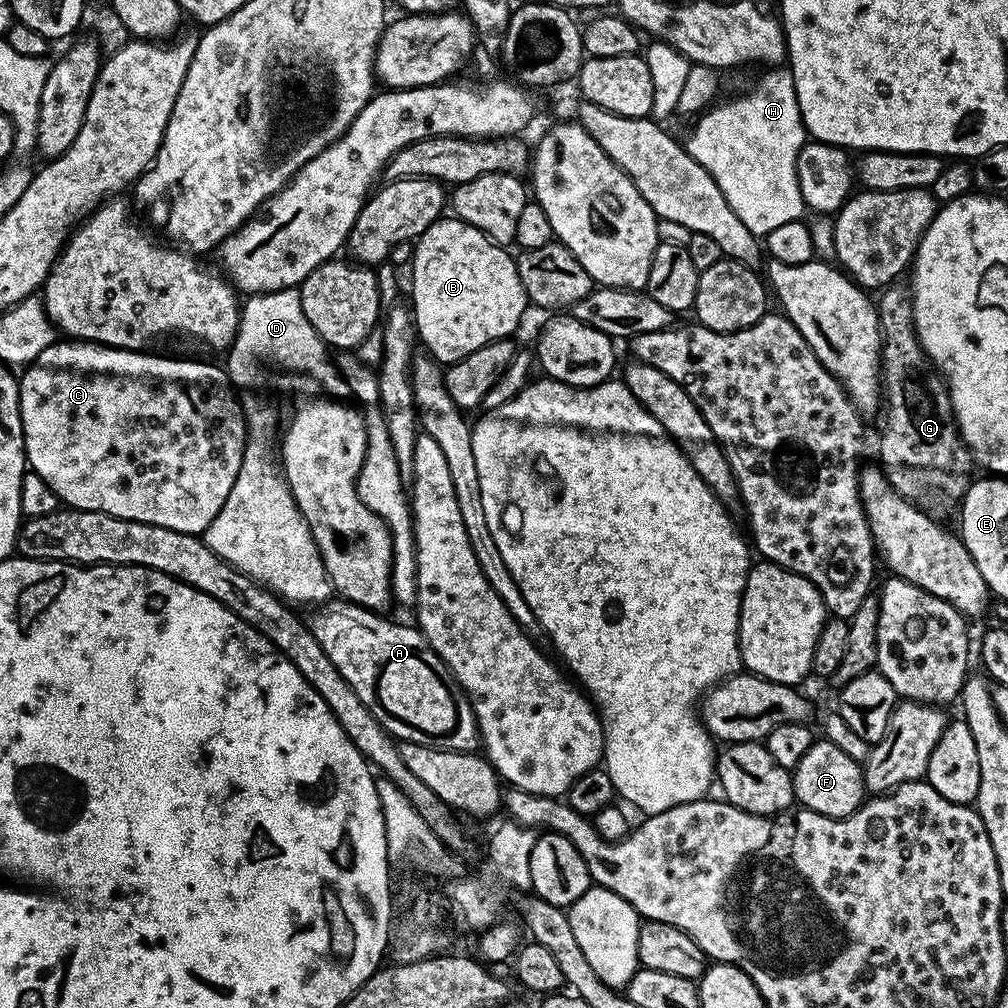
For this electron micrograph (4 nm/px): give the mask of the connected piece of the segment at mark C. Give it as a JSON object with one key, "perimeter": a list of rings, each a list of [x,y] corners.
{"perimeter":[[[60,340],[43,351],[33,364],[23,369],[19,377],[20,417],[24,431],[24,455],[31,471],[44,479],[46,486],[67,507],[91,512],[105,512],[114,518],[146,522],[170,530],[200,536],[214,522],[218,510],[226,502],[226,494],[234,487],[234,478],[246,455],[244,448],[245,417],[241,413],[241,401],[225,369],[218,363],[207,364],[204,360],[163,360],[162,357],[135,349],[112,348],[92,341]]]}

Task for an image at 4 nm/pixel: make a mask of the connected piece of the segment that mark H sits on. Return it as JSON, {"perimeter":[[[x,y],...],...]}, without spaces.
{"perimeter":[[[776,66],[765,72],[768,73],[749,90],[748,96],[710,109],[686,139],[690,155],[718,182],[718,190],[730,202],[730,210],[758,238],[768,236],[770,230],[786,222],[801,219],[806,212],[796,173],[806,133],[792,69]]]}

